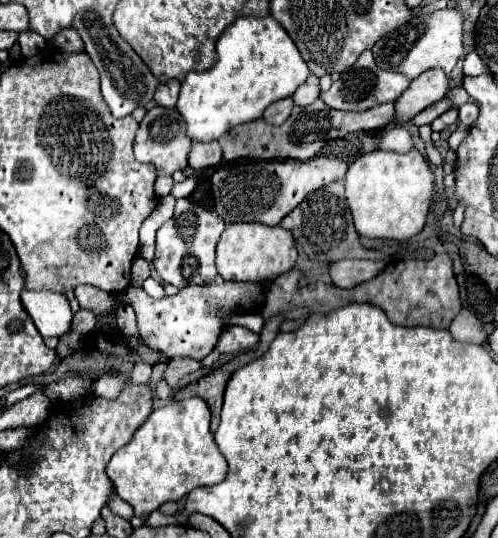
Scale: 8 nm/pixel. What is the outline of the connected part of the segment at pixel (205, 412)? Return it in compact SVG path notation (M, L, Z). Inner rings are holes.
M187 398L157 408L137 428L131 442L117 450L107 464L115 492L133 506L135 516L145 516L169 500L181 500L197 486L219 484L227 476L227 462L209 432L209 408L205 400Z

